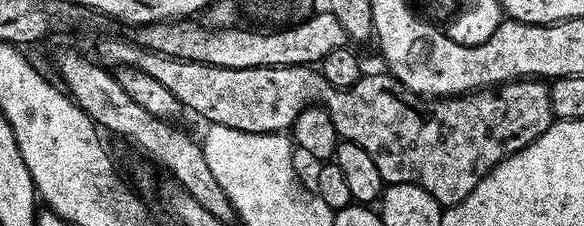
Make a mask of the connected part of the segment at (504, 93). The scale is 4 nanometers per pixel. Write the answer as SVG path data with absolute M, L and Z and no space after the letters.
M105 37L97 45L96 60L106 67L124 67L127 69L138 69L145 71L147 75L151 75L151 79L155 79L159 83L163 83L163 87L167 87L167 91L171 91L171 95L175 95L175 99L179 99L179 103L186 110L189 109L193 113L198 113L209 125L223 124L226 127L233 127L236 131L259 132L259 133L279 133L282 131L292 130L296 117L301 111L309 106L324 106L329 112L331 121L335 125L335 131L341 141L350 141L359 147L363 147L363 151L367 151L367 155L371 155L371 160L375 162L375 167L379 167L379 175L383 175L383 179L390 185L398 185L399 183L411 183L415 187L423 187L427 192L438 201L443 207L448 207L459 203L463 199L467 199L467 195L471 195L471 191L475 191L475 187L488 173L495 168L503 159L507 159L512 153L518 153L523 147L527 147L527 143L531 143L535 139L539 139L539 135L543 135L543 131L547 131L547 127L552 125L555 118L551 111L551 95L549 94L549 86L541 79L518 79L516 81L506 81L504 85L495 85L487 89L479 89L475 93L463 93L460 97L438 97L436 99L426 99L420 97L417 93L412 93L407 87L403 87L403 83L399 83L393 74L388 71L380 71L381 73L366 72L359 79L359 83L355 83L346 89L336 89L327 83L327 79L323 79L323 75L316 68L308 65L292 65L291 67L251 67L250 69L232 69L231 67L215 67L214 65L204 65L198 61L180 61L174 57L168 57L162 53L152 53L149 49L143 49L136 41L121 37Z

